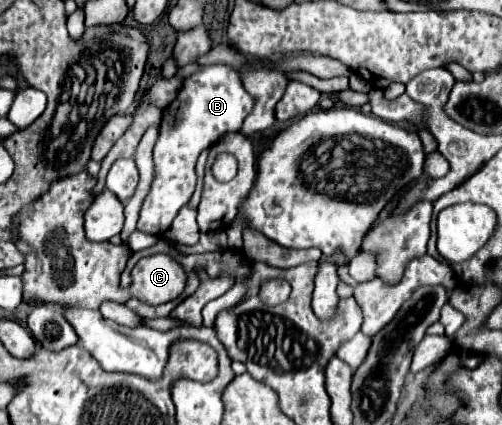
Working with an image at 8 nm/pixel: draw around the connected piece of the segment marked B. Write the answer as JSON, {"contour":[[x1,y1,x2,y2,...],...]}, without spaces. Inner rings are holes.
{"contour":[[203,65,197,73,185,79,177,99,163,111,159,139,153,149,153,183,143,201,137,229,157,235,171,227,171,221,195,191,195,161,203,149,211,147,223,133,239,131,245,117,251,113,251,95,243,89,235,69,227,65]]}

